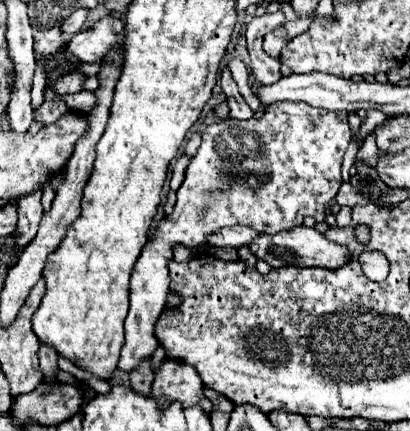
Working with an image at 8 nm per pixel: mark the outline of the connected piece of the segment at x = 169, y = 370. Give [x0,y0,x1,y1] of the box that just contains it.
[152,358,212,414]

